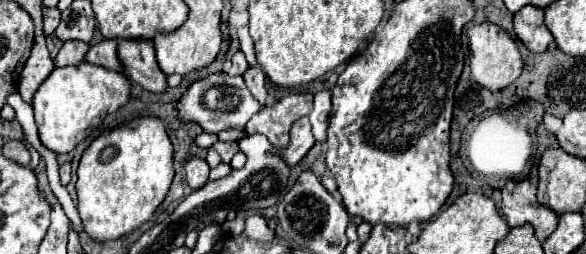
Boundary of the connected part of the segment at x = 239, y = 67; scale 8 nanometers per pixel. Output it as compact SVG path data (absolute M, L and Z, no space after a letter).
M238 49L236 53L234 53L234 57L232 57L232 65L230 65L230 69L228 69L228 73L230 75L242 75L244 71L246 71L246 57L244 57L244 53Z

